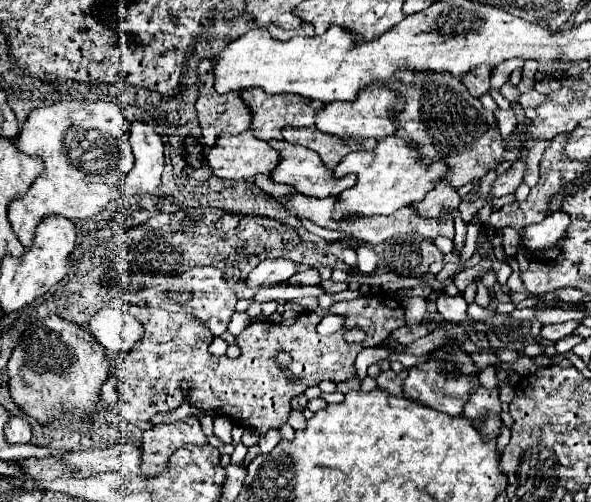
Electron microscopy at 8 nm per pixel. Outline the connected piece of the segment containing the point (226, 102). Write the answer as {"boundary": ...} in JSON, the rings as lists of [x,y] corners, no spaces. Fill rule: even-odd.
{"boundary":[[[201,60],[197,64],[199,98],[195,110],[205,146],[213,146],[225,132],[241,134],[249,128],[249,110],[245,110],[245,104],[241,104],[241,96],[237,92],[221,96],[213,90],[213,76],[209,76],[211,66],[213,60]]]}

